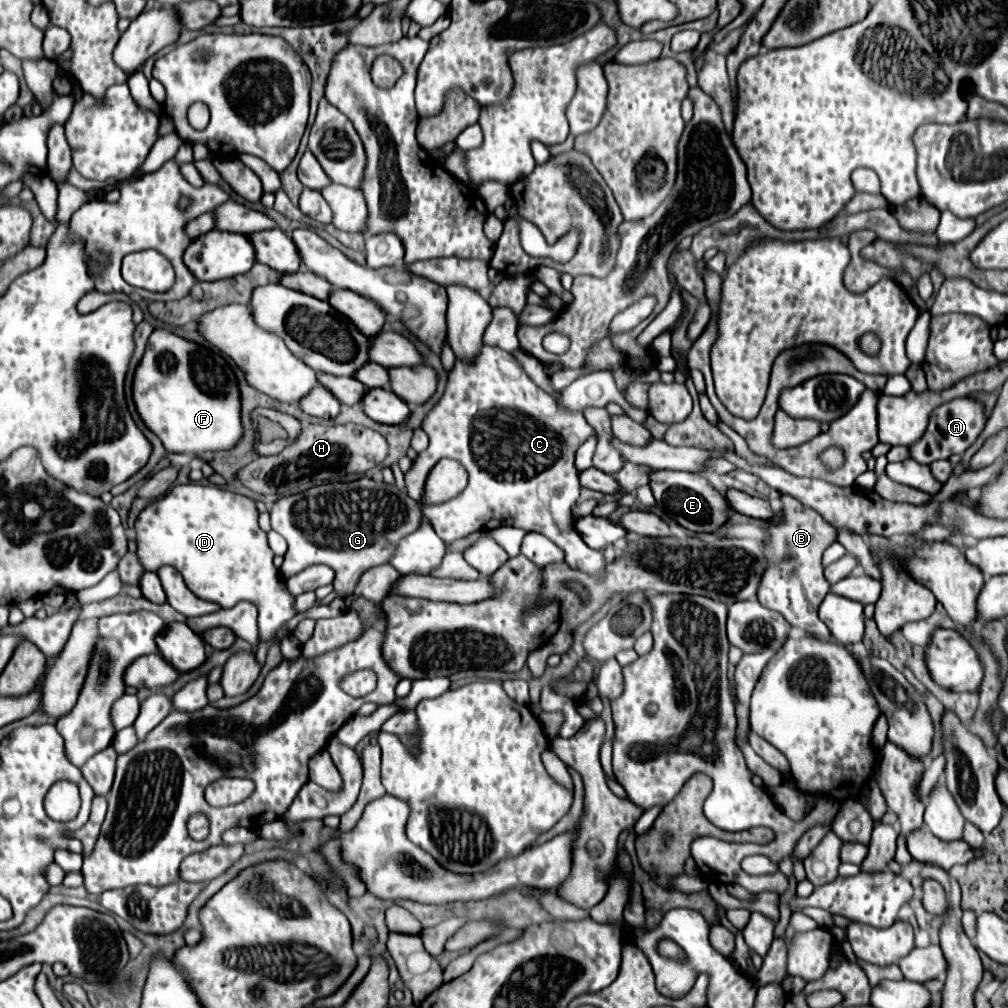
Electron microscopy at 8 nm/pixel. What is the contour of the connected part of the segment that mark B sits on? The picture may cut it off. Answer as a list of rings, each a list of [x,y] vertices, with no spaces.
[[[781,494],[781,506],[781,520],[775,524],[769,522],[765,528],[765,532],[769,534],[769,540],[765,540],[765,558],[769,558],[769,570],[765,570],[765,574],[761,576],[757,598],[765,608],[783,614],[783,618],[791,626],[797,626],[819,640],[829,640],[831,632],[819,620],[817,608],[831,588],[831,584],[823,576],[821,556],[833,544],[837,532],[833,530],[833,526],[829,526],[829,522],[825,522],[825,518],[821,518],[821,514],[809,510],[789,494]]]

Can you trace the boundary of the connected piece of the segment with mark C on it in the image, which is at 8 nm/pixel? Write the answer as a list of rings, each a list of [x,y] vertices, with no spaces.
[[[483,346],[483,352],[475,364],[465,364],[457,360],[453,372],[449,374],[449,382],[441,400],[425,416],[421,428],[429,436],[429,446],[421,454],[417,454],[409,472],[405,474],[405,486],[411,498],[415,500],[421,498],[423,482],[429,470],[441,458],[459,460],[469,472],[469,484],[459,496],[443,504],[423,508],[423,514],[429,518],[433,530],[445,544],[465,538],[477,530],[491,530],[497,526],[517,526],[523,530],[541,532],[551,542],[555,542],[563,550],[565,562],[571,568],[593,574],[597,578],[603,576],[603,568],[605,568],[603,554],[599,550],[585,546],[581,536],[573,530],[573,520],[571,520],[571,510],[581,490],[575,468],[575,452],[587,438],[597,436],[597,432],[587,424],[581,412],[571,412],[561,408],[553,396],[549,396],[537,384],[533,384],[533,380],[525,374],[523,366],[513,354],[491,346]]]

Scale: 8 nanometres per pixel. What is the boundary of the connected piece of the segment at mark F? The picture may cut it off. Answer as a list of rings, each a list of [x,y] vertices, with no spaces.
[[[163,328],[153,330],[145,354],[135,368],[133,402],[145,426],[163,442],[167,452],[201,454],[201,452],[229,450],[237,444],[237,440],[243,434],[241,418],[239,418],[241,406],[239,406],[237,380],[231,368],[227,366],[227,362],[209,348],[197,346],[195,342],[179,338],[177,334]]]

